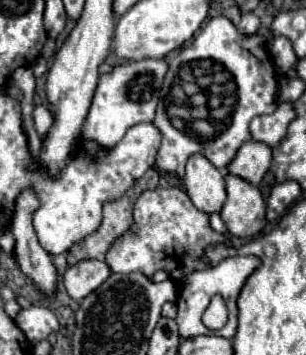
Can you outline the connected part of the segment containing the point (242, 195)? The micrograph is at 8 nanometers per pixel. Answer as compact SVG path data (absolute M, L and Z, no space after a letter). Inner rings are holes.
M225 175L227 201L221 207L221 219L235 237L253 237L265 225L265 201L261 191L239 179L237 175Z

